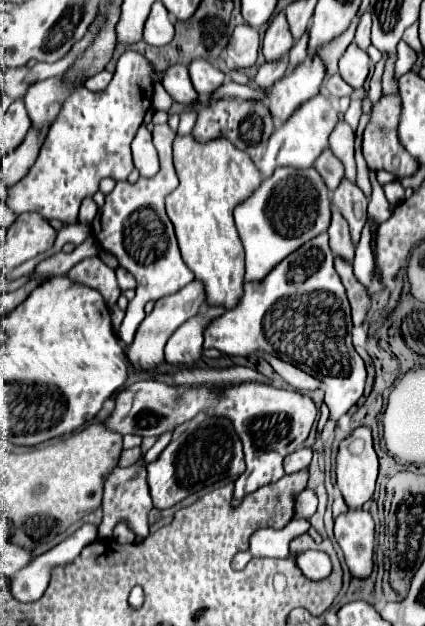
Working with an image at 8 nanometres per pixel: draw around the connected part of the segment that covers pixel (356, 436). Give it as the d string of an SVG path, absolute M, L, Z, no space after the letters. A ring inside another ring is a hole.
M359 426L355 428L341 444L335 456L335 474L337 474L337 486L347 502L349 508L359 508L363 506L375 490L375 480L377 480L377 470L379 470L379 460L377 454L373 450L373 436L371 430L367 426Z

